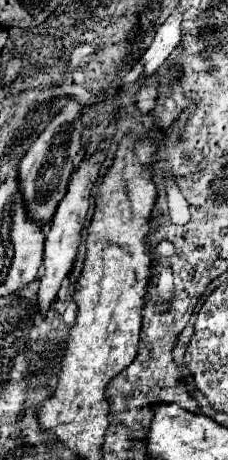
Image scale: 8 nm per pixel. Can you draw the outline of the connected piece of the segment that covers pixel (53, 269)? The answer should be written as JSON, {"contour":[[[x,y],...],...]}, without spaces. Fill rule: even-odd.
{"contour":[[[101,147],[91,159],[83,159],[79,169],[73,173],[71,181],[69,181],[69,189],[67,189],[67,195],[63,197],[63,201],[59,203],[57,207],[57,213],[55,213],[55,219],[47,231],[47,241],[45,241],[45,259],[43,259],[43,273],[41,273],[41,285],[39,285],[39,293],[37,293],[37,299],[39,299],[39,311],[41,315],[45,317],[47,311],[51,309],[59,289],[61,289],[61,283],[63,279],[71,273],[71,267],[77,259],[77,251],[79,251],[79,243],[81,243],[81,231],[83,231],[83,223],[85,223],[85,217],[87,217],[87,209],[89,209],[89,197],[91,197],[91,189],[99,177],[99,169],[101,169],[101,163],[105,159],[105,149]]]}

